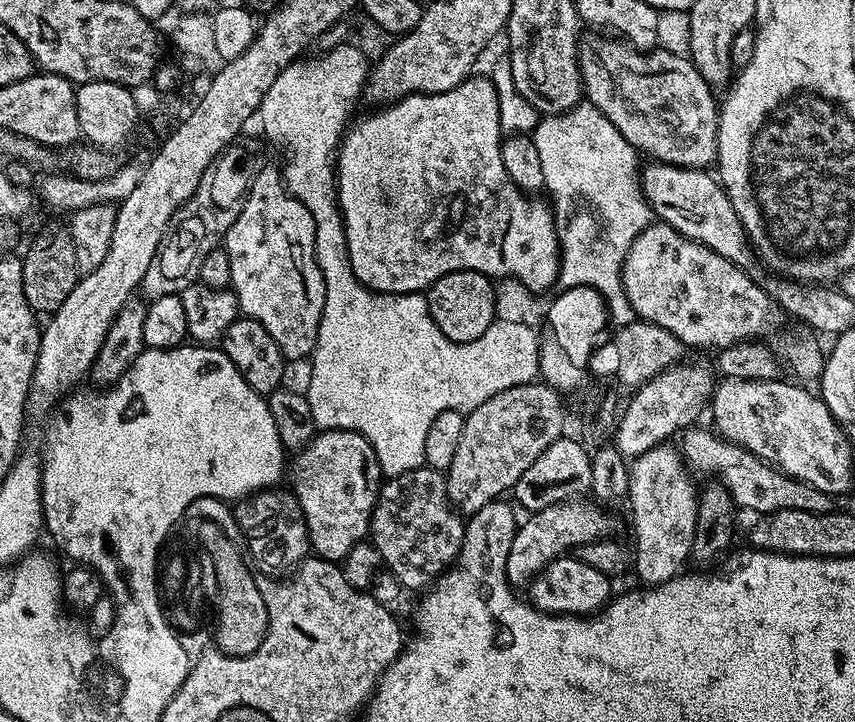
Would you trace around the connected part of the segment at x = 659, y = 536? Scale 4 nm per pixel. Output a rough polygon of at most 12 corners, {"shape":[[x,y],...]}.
{"shape":[[668,442],[631,461],[641,585],[689,563],[698,487]]}

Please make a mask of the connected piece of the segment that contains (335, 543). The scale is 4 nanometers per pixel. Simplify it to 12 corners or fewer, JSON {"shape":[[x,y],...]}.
{"shape":[[334,428],[290,464],[311,551],[343,562],[382,483],[370,442]]}

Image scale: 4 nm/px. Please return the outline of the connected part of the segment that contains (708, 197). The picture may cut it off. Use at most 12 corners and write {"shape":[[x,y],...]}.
{"shape":[[641,171],[655,217],[749,276],[763,267],[719,179]]}

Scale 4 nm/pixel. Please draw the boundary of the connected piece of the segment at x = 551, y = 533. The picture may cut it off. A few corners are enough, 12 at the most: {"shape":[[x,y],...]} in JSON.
{"shape":[[565,500],[521,523],[506,558],[513,589],[552,560],[613,535],[599,503]]}

